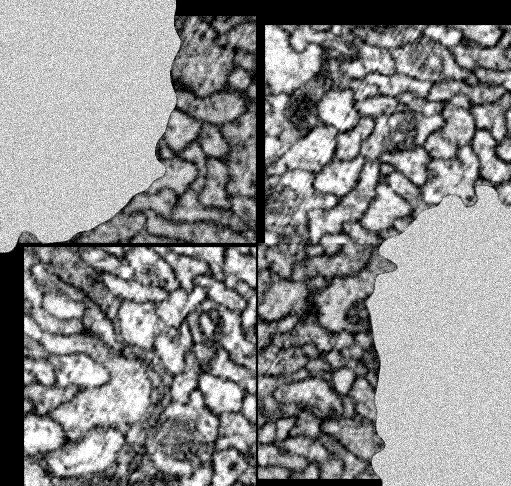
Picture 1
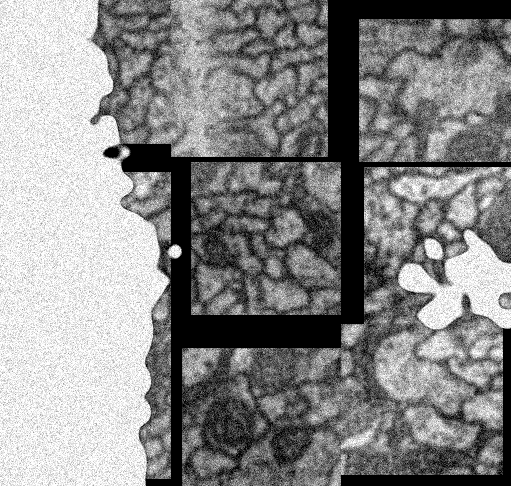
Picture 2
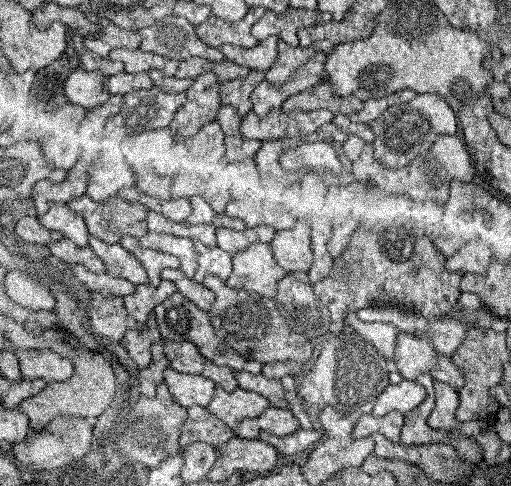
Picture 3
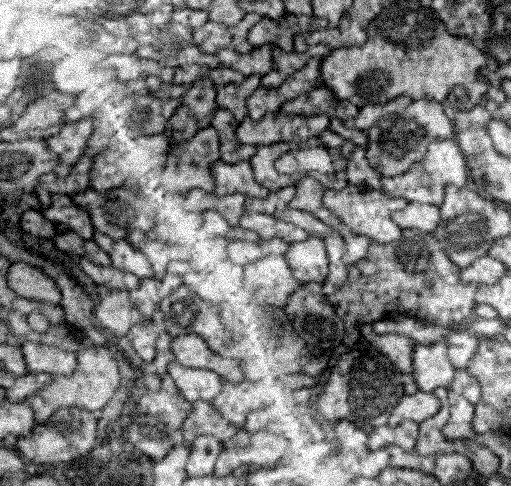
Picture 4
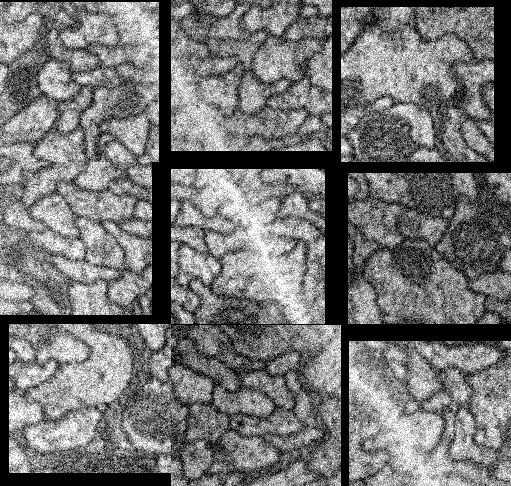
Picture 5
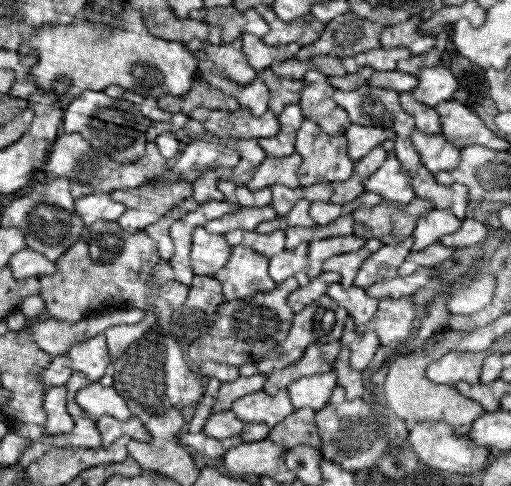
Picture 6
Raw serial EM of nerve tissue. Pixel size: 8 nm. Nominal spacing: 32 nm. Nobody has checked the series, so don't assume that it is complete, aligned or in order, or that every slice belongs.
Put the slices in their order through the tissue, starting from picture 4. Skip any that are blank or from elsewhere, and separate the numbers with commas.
4, 3, 6, 1, 2, 5

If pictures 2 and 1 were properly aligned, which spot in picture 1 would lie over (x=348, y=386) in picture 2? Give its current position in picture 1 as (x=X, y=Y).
(x=176, y=411)

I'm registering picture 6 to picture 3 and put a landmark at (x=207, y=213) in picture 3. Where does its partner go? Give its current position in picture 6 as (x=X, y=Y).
(x=294, y=216)

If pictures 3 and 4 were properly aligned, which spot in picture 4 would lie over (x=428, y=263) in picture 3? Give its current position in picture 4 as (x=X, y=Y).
(x=443, y=275)

